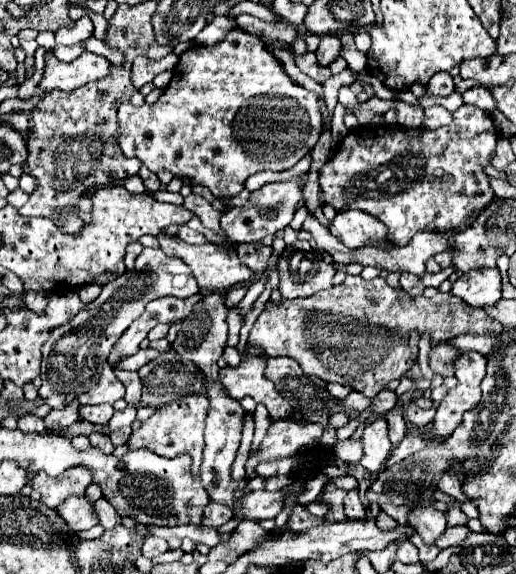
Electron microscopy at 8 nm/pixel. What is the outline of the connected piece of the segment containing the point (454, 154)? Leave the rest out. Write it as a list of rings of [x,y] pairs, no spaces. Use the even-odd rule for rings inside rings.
[[[464,104],[453,113],[453,121],[447,127],[435,131],[429,129],[407,129],[407,127],[359,127],[349,131],[337,145],[333,157],[319,169],[319,189],[323,193],[323,203],[331,205],[335,211],[359,209],[369,213],[387,225],[393,245],[407,245],[417,231],[461,231],[465,225],[473,223],[475,217],[491,203],[493,191],[489,187],[489,177],[483,173],[483,165],[497,143],[497,131],[491,116],[472,105]]]

